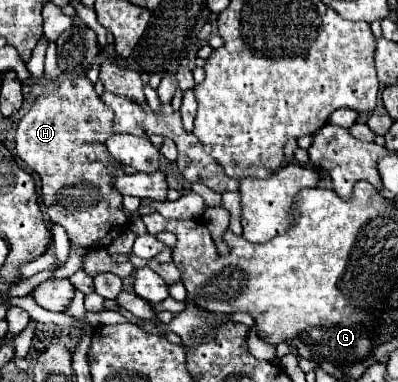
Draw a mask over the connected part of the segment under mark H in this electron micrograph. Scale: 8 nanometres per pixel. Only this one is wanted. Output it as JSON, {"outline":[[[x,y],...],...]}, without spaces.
{"outline":[[[86,76],[64,80],[58,86],[48,86],[48,90],[50,92],[44,92],[38,98],[34,98],[32,108],[18,122],[16,152],[26,162],[26,166],[32,168],[42,180],[42,204],[46,208],[50,222],[60,224],[66,230],[70,242],[76,246],[82,246],[86,250],[106,248],[128,228],[128,220],[122,210],[122,194],[114,190],[112,178],[106,168],[108,162],[114,162],[114,158],[110,158],[104,146],[104,142],[114,134],[112,132],[114,114],[98,98],[92,82]]]}

